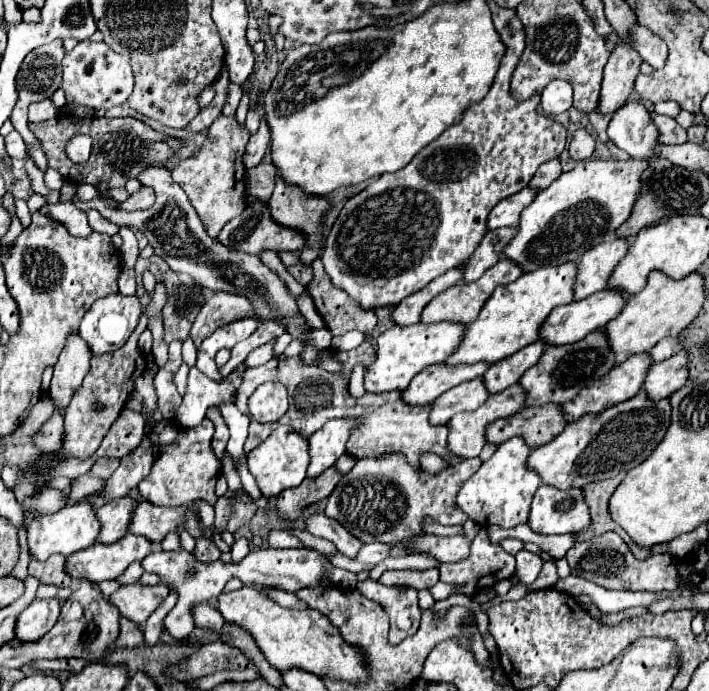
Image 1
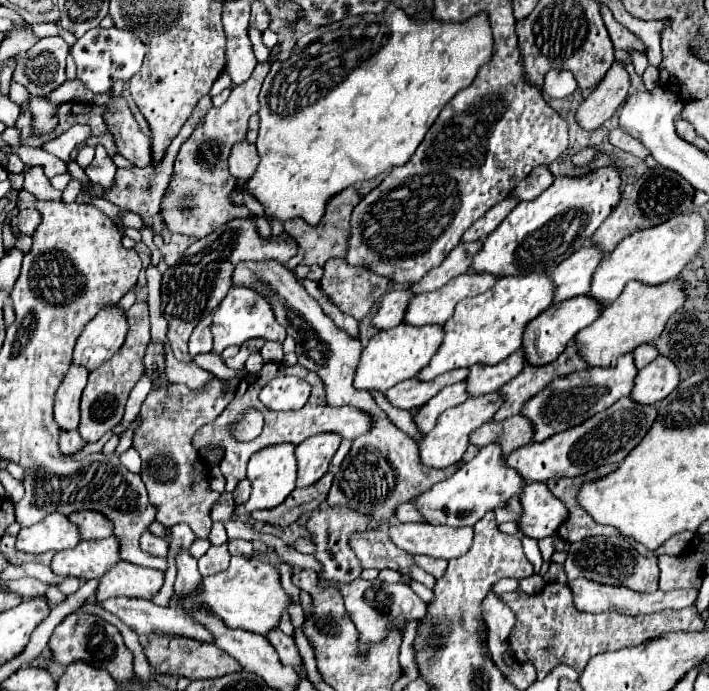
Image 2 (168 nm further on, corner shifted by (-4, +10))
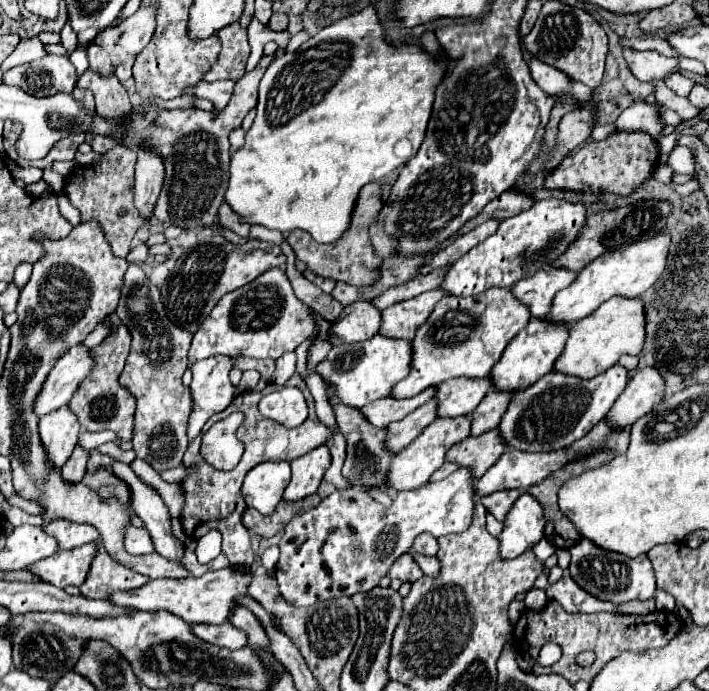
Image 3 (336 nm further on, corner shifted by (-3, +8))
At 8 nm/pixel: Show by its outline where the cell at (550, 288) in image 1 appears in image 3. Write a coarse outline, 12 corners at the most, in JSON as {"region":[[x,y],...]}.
{"region":[[510,288],[442,298],[412,340],[410,398],[488,376],[530,308]]}

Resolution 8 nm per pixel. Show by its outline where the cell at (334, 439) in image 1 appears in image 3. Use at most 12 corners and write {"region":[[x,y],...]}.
{"region":[[322,444],[294,458],[286,500],[306,498],[318,490],[330,466]]}

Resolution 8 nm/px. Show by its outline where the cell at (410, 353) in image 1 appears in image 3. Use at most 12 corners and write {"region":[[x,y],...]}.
{"region":[[410,342],[334,344],[332,404],[362,408],[410,374]]}

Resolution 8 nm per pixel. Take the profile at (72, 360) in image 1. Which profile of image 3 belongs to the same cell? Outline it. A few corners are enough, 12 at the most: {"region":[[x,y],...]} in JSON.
{"region":[[68,404],[40,418],[40,440],[58,468],[78,442]]}

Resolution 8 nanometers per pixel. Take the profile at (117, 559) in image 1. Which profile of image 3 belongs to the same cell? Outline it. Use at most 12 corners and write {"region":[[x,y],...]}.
{"region":[[100,540],[60,550],[30,568],[58,588],[82,586]]}

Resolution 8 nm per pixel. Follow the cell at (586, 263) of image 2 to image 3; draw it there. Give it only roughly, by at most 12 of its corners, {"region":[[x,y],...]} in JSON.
{"region":[[552,268],[522,278],[512,292],[532,316],[550,312],[554,294],[578,274]]}

